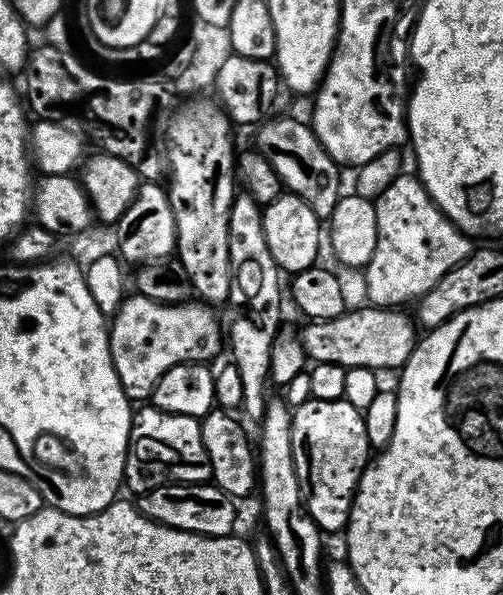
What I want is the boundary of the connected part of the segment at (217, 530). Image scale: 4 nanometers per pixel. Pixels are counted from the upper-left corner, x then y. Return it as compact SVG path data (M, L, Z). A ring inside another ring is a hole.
M211 482L203 484L163 484L139 497L138 507L142 515L149 516L157 524L191 532L193 536L231 536L236 524L237 501L226 495Z

